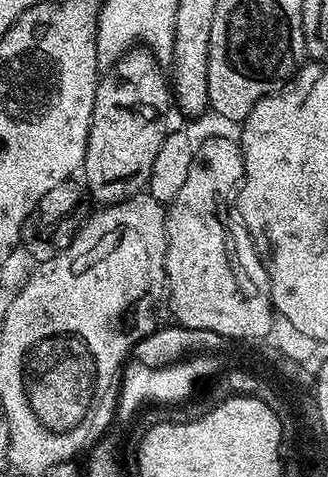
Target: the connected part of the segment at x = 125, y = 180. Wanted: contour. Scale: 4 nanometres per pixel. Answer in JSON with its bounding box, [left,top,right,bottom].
[82,52,170,207]

